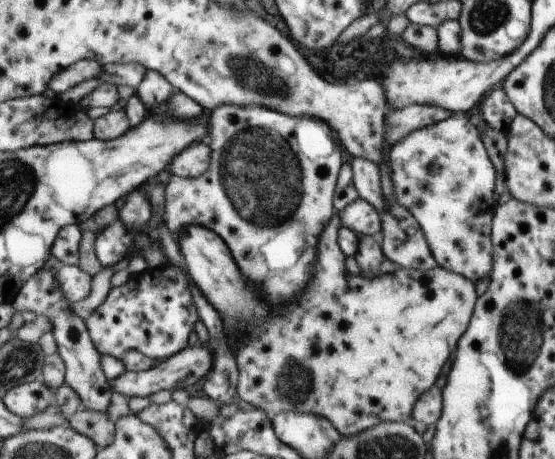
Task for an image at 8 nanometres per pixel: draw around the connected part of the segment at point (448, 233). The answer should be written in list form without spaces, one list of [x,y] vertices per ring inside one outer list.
[[[454,114],[407,134],[390,147],[390,169],[395,201],[416,218],[439,267],[456,272],[467,280],[480,281],[493,272],[492,222],[497,210],[496,180],[499,171],[485,148],[477,128],[464,114]]]

